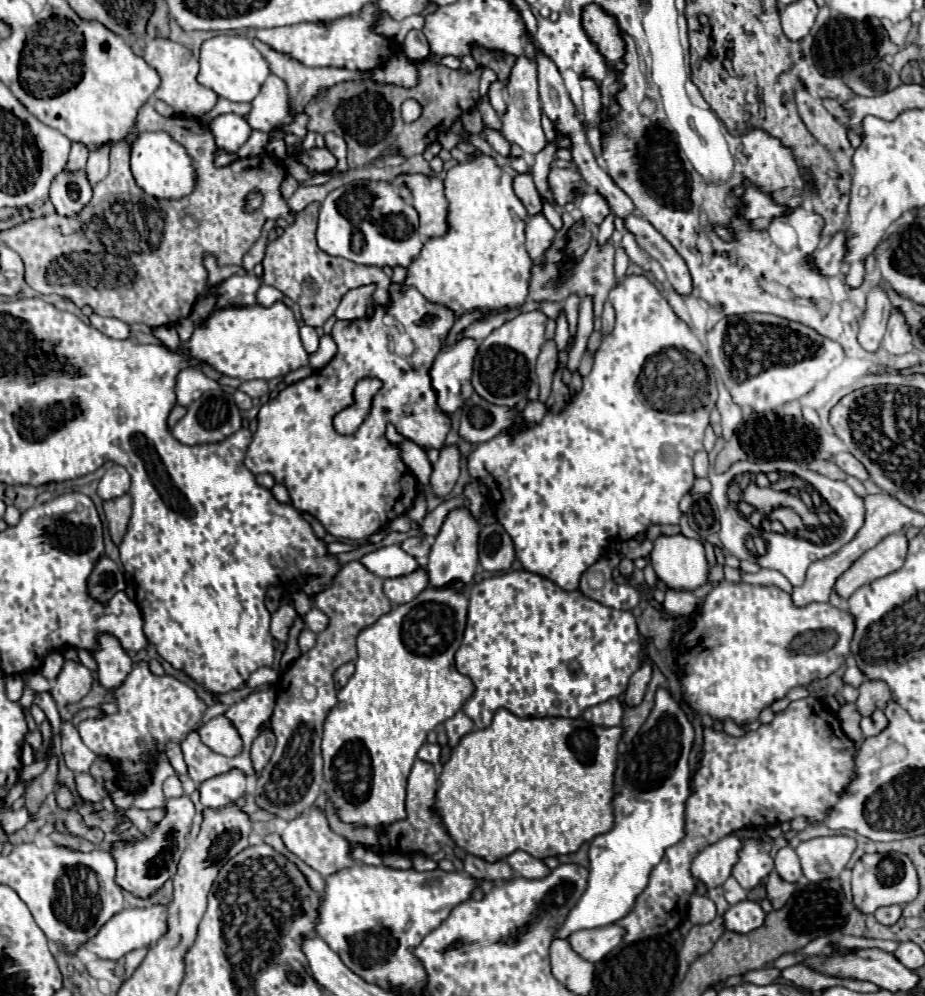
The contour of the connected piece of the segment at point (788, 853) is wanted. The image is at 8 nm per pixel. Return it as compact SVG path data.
M783 847L783 849L777 851L775 871L781 875L781 879L791 881L791 883L795 883L803 877L801 865L799 865L799 859L797 859L797 853L795 853L793 847Z

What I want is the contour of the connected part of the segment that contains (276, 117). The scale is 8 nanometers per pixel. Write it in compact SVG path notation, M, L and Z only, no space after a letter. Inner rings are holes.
M271 75L263 83L259 95L253 99L247 121L253 129L265 131L265 133L269 133L273 127L283 127L287 133L293 133L299 139L303 139L307 133L307 127L305 127L307 115L301 113L297 117L291 117L289 109L285 109L285 107L287 107L285 83L281 79L277 79L275 75Z

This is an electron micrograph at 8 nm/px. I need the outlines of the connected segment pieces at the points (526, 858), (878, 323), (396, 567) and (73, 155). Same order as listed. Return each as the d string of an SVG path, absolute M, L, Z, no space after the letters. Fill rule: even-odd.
M515 851L513 855L507 857L507 863L513 867L513 871L519 877L525 879L543 879L549 875L549 867L525 851Z
M883 285L875 287L867 297L867 307L859 321L859 345L869 351L877 353L881 347L881 339L885 335L885 327L891 315L891 303L883 291Z
M391 545L391 547L381 547L375 549L371 553L367 553L361 563L375 575L383 577L383 579L391 579L391 577L403 577L409 575L413 571L419 569L417 559L413 559L409 553L405 553L399 545Z
M73 143L71 145L71 153L69 153L69 161L67 161L67 169L75 171L75 169L85 167L87 155L89 155L89 149L83 143Z

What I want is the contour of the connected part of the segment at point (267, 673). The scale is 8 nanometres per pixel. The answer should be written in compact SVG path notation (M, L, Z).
M261 667L257 669L249 679L247 679L247 685L249 687L259 687L259 685L273 685L279 677L279 669L275 667Z

